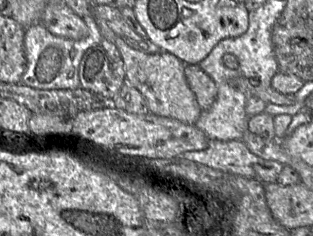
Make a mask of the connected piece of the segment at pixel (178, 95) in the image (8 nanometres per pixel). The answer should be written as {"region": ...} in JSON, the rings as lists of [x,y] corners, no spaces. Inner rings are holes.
{"region":[[[95,20],[102,38],[111,41],[119,50],[125,66],[125,80],[142,94],[147,102],[148,111],[157,116],[195,125],[201,114],[201,109],[186,81],[184,74],[186,64],[167,52],[147,54],[133,49],[112,31],[105,20]]]}

